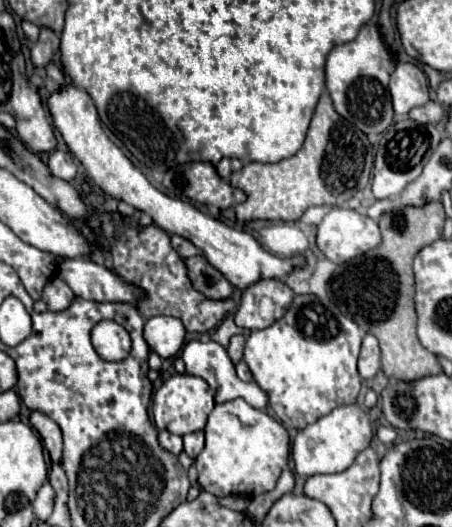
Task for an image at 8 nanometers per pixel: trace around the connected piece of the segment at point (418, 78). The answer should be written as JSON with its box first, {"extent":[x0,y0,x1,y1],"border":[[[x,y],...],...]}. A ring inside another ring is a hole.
{"extent":[390,63,428,115],"border":[[[398,63],[390,77],[390,95],[396,115],[406,115],[410,109],[424,105],[428,97],[428,81],[414,63]]]}

